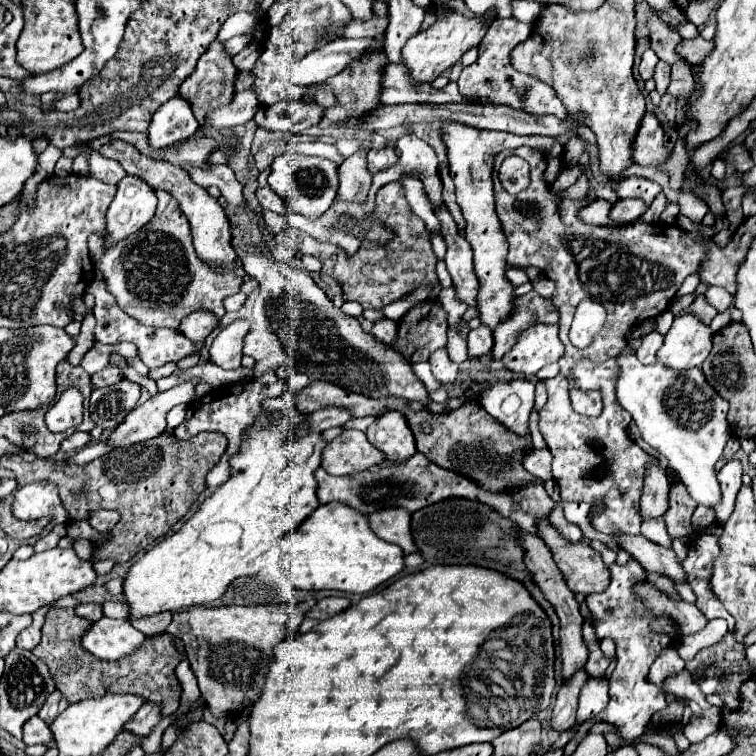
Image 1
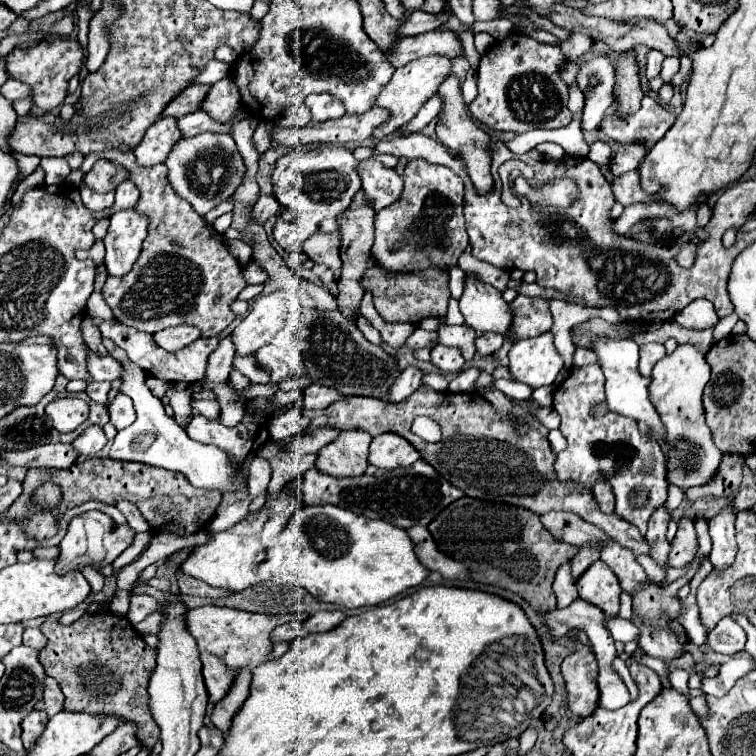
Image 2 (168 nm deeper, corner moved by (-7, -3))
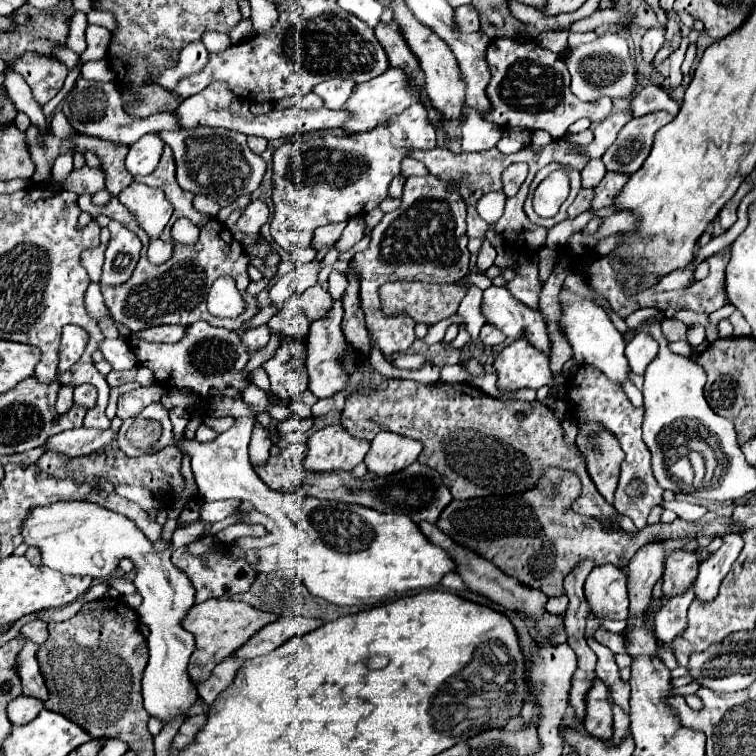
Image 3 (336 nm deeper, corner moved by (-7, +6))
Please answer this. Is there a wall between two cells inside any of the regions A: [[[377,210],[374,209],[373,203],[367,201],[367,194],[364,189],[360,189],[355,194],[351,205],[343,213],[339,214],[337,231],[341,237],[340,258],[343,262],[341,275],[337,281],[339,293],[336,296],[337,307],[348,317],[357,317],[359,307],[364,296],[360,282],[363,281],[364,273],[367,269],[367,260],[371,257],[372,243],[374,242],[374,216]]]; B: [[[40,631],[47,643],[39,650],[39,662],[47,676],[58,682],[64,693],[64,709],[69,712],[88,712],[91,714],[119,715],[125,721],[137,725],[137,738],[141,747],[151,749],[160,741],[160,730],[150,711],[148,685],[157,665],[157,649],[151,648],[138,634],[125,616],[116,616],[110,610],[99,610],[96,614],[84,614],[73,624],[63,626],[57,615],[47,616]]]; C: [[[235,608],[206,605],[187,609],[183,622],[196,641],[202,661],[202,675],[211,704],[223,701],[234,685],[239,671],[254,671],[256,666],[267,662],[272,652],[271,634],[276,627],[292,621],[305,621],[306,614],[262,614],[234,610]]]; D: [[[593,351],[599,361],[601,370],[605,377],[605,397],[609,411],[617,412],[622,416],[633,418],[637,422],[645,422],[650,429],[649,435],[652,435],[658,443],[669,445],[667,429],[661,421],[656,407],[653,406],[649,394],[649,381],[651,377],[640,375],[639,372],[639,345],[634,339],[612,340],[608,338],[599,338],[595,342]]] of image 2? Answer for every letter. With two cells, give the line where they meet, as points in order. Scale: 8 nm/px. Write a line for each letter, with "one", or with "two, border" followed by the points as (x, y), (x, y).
A: one
B: one
C: one
D: one

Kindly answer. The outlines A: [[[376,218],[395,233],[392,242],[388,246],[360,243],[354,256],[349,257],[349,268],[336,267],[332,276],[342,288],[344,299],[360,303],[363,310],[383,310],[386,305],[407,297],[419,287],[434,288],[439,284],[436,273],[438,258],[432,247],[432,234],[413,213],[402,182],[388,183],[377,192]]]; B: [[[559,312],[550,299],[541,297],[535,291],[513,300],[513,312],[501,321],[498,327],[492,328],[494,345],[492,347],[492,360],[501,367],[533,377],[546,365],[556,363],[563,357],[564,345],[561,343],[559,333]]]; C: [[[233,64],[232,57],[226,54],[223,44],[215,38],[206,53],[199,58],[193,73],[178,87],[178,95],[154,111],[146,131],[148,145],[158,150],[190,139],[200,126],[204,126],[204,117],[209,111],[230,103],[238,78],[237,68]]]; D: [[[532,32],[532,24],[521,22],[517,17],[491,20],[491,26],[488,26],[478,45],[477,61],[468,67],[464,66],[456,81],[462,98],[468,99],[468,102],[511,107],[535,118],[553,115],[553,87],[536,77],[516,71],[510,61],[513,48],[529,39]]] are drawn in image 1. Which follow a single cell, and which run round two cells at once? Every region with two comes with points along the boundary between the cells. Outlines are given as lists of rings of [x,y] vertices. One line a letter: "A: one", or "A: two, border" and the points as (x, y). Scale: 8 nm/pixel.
A: one
B: two, border (557, 324), (553, 323), (550, 325), (539, 322), (526, 328), (501, 358), (500, 363)
C: two, border (178, 95), (192, 110), (192, 114), (199, 126)
D: one

